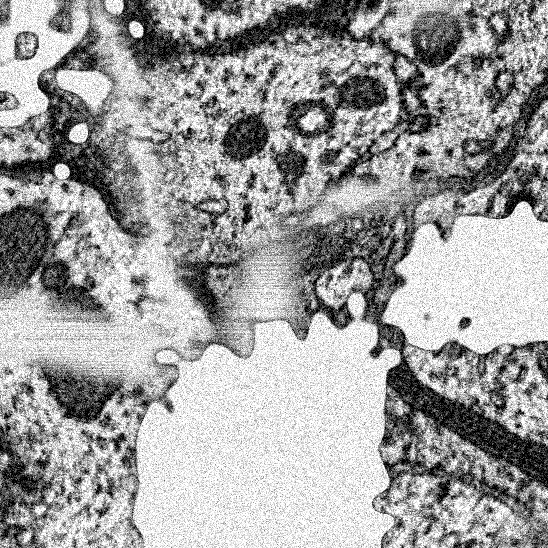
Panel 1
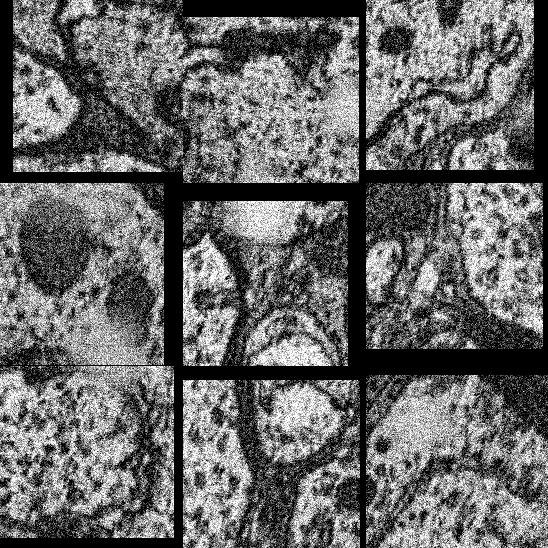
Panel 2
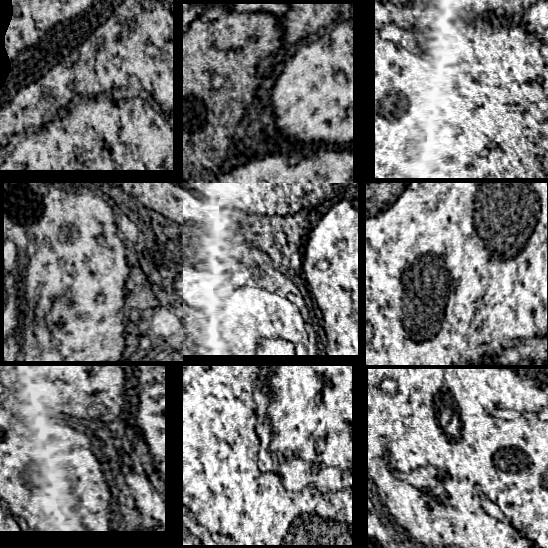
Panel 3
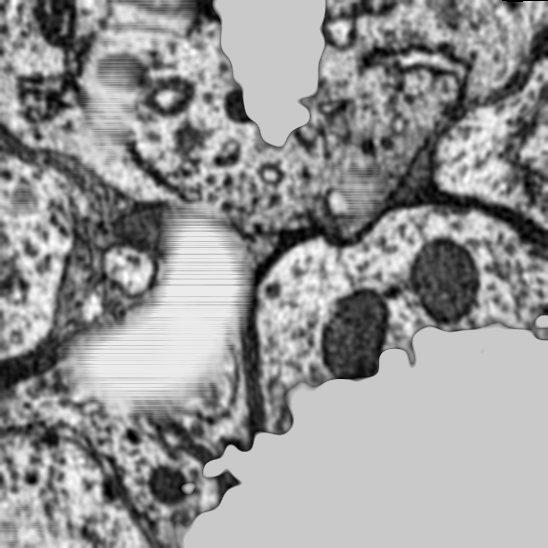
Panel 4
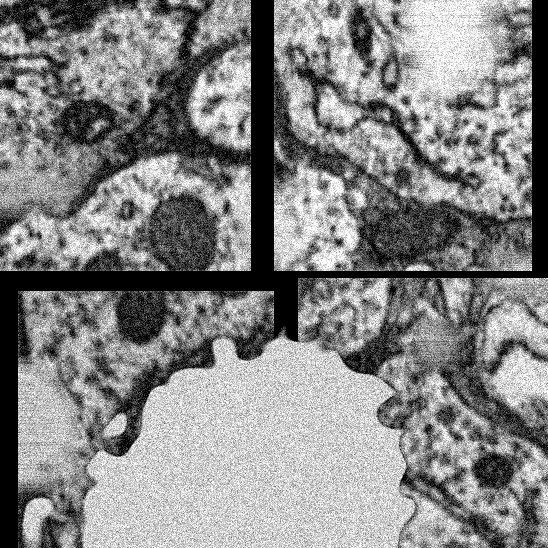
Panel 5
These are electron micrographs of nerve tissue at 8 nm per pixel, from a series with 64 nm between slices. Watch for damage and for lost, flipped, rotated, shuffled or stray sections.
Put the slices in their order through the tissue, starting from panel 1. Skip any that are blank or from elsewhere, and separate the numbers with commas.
1, 4, 3, 2, 5

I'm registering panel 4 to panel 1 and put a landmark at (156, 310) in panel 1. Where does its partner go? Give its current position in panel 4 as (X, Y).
(307, 294)

